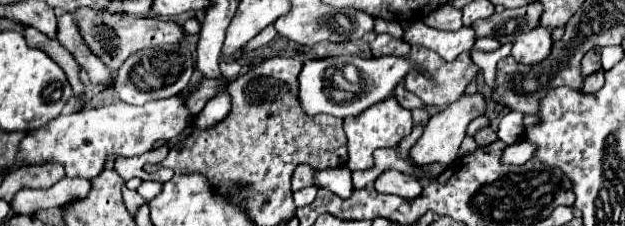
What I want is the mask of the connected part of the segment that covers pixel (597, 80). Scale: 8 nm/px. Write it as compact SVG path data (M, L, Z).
M597 71L593 75L587 75L585 77L585 83L583 83L583 91L585 93L597 93L601 87L603 87L603 71Z

